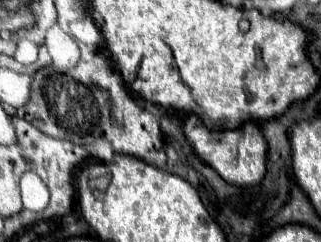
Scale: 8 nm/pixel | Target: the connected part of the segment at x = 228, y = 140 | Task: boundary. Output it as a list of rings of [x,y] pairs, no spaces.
[[[189,115],[189,119],[183,125],[185,137],[191,143],[197,157],[213,167],[227,183],[239,185],[239,187],[251,187],[263,181],[265,177],[265,159],[267,159],[267,143],[261,135],[261,129],[257,123],[243,123],[241,129],[233,131],[209,131],[203,127],[201,119],[197,115]]]

